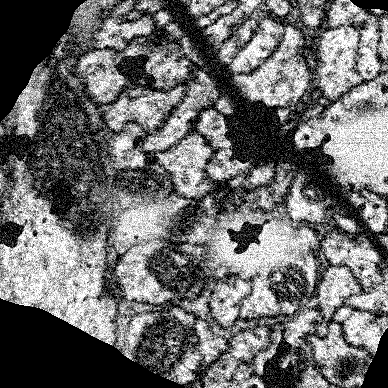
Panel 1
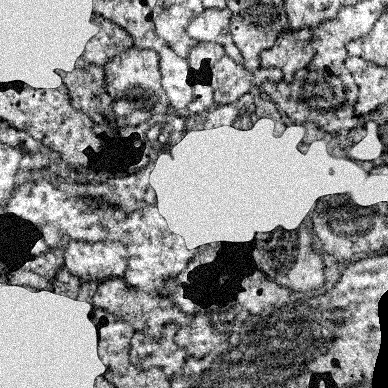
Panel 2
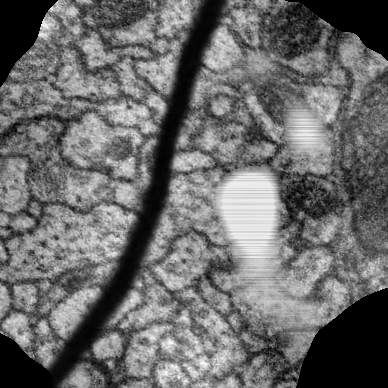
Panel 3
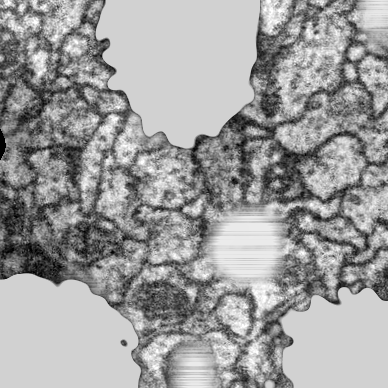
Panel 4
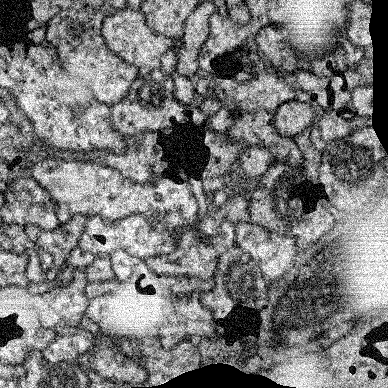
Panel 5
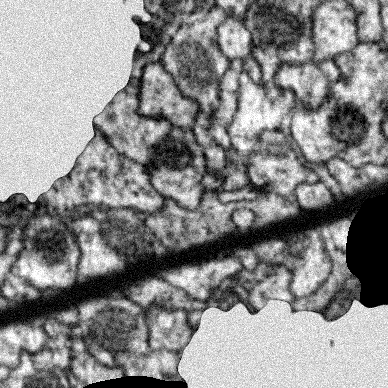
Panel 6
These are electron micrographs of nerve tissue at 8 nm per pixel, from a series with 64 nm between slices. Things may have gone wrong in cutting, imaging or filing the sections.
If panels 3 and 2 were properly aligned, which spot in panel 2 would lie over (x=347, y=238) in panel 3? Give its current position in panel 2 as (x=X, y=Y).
(x=209, y=371)

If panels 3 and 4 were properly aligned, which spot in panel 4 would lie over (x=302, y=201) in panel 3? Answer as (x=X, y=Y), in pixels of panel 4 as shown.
(x=101, y=229)

